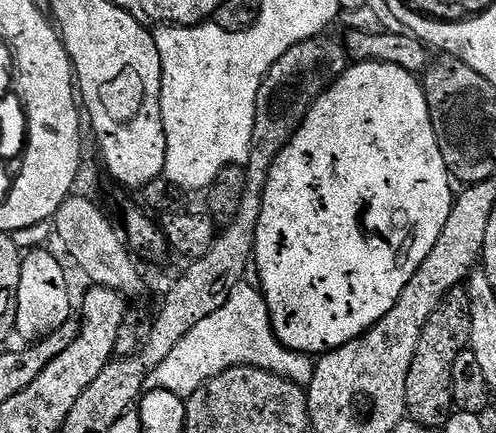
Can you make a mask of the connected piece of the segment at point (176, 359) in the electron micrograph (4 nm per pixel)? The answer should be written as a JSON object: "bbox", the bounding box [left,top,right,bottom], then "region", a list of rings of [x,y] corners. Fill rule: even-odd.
{"bbox":[145,281,317,397],"region":[[[249,281],[235,285],[223,309],[215,309],[211,317],[203,317],[203,321],[199,321],[199,325],[195,325],[195,329],[191,329],[191,333],[187,333],[187,337],[183,337],[175,349],[171,349],[163,365],[159,365],[159,369],[147,377],[145,391],[170,391],[188,397],[208,379],[219,377],[219,373],[232,367],[258,367],[298,383],[303,388],[308,388],[317,368],[314,356],[293,351],[278,341],[273,322],[269,320],[269,306],[265,303],[265,297]]]}

